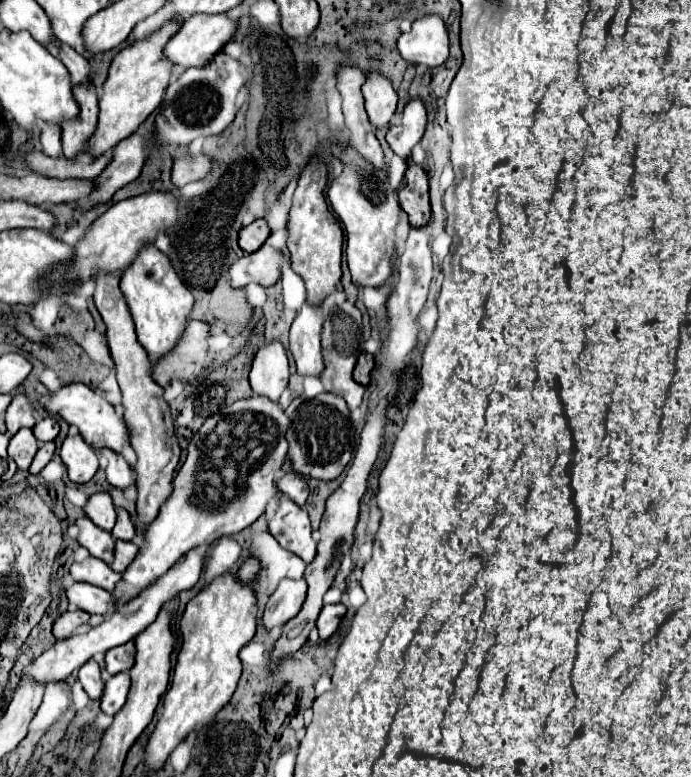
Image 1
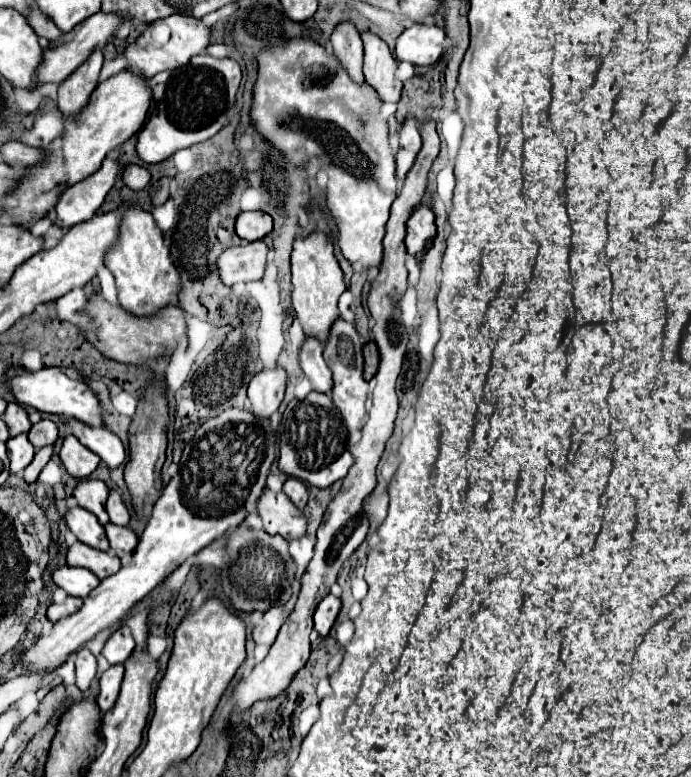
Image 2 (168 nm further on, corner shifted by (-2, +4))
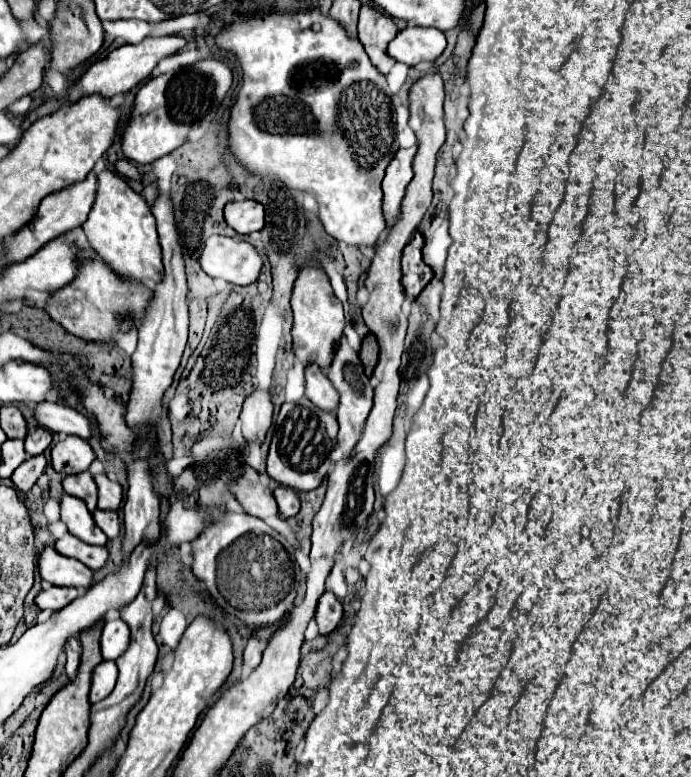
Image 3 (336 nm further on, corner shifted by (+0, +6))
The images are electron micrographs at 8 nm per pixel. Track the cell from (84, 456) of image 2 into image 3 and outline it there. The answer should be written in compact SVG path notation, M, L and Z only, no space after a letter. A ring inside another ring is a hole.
M69 435L63 441L59 441L51 451L53 469L63 475L75 475L79 471L87 471L93 459L95 453L91 445L75 435Z

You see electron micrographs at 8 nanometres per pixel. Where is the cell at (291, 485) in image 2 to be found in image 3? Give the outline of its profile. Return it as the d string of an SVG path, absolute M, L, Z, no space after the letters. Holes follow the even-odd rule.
M277 487L275 489L275 499L277 499L277 505L279 505L279 511L285 515L285 517L293 517L299 513L301 509L301 499L297 495L295 489L287 489L287 487Z

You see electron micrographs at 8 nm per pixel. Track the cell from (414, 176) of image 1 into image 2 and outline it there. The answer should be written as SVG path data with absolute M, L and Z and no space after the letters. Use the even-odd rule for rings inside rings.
M419 205L411 219L407 221L407 253L411 253L417 261L425 255L425 251L433 245L435 239L435 215L427 205Z

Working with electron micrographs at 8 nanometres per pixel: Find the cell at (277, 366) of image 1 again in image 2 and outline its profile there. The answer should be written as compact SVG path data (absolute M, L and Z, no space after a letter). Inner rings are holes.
M281 367L263 369L261 373L257 373L251 379L249 389L247 389L247 397L251 403L249 411L255 417L269 419L283 401L285 385L287 385L287 375Z

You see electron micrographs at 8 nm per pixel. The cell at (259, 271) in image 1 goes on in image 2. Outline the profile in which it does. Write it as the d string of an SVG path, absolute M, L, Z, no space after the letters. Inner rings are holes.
M251 241L245 245L229 247L217 257L219 277L225 285L257 281L265 273L267 263L267 245L263 241Z

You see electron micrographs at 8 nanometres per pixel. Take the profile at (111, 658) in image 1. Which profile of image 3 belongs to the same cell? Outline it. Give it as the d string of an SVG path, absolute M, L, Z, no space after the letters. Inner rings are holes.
M123 619L105 621L103 635L101 635L101 655L103 659L119 659L129 645L129 627Z

